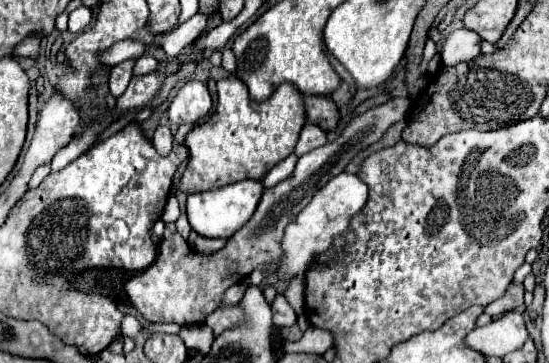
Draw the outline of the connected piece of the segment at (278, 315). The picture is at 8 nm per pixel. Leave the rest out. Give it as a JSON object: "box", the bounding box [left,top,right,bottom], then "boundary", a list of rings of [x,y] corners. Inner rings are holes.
{"box":[271,293,297,327],"boundary":[[[279,293],[279,295],[275,297],[271,309],[273,309],[273,323],[275,323],[277,327],[291,327],[291,325],[297,323],[297,315],[295,315],[293,307],[289,305],[289,301],[285,299],[285,295]]]}

